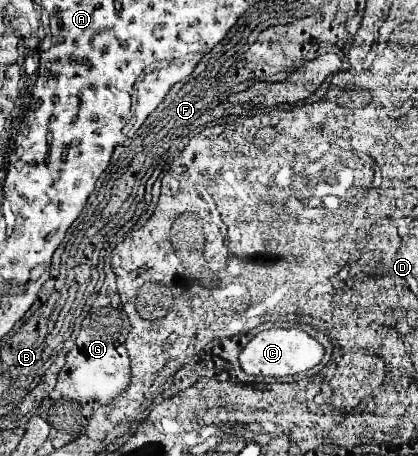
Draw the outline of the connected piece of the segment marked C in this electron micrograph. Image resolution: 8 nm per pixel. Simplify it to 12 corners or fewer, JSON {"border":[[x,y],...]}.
{"border":[[299,328],[259,332],[239,354],[245,374],[295,376],[323,346]]}

